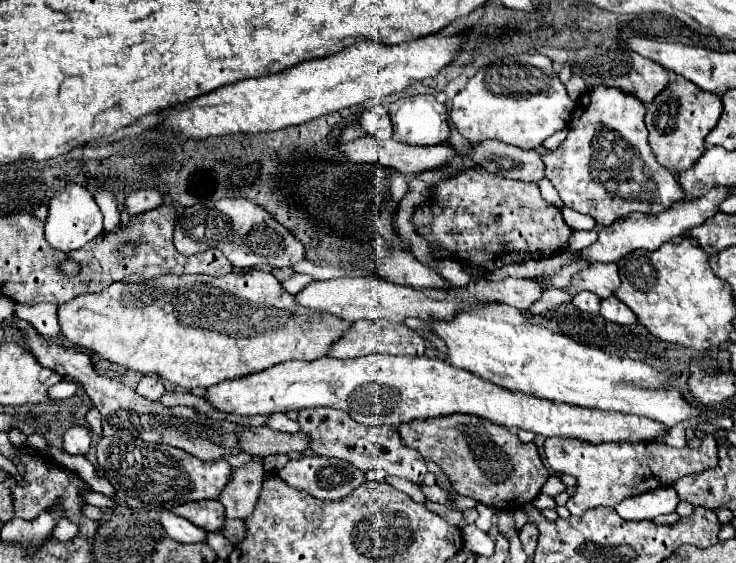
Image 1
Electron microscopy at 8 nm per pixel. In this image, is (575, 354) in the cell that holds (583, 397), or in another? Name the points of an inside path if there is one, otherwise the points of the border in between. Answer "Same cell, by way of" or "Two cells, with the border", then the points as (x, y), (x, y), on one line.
Same cell, by way of (584, 359)

